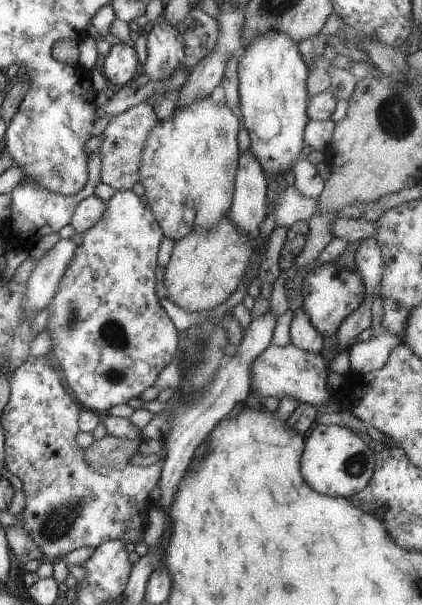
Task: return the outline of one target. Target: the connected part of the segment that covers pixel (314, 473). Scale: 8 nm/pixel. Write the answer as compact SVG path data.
M317 424L305 439L299 459L299 473L315 493L350 498L369 483L375 467L375 450L369 449L359 435L345 426Z

